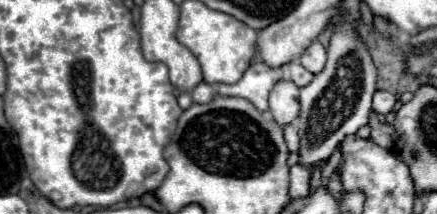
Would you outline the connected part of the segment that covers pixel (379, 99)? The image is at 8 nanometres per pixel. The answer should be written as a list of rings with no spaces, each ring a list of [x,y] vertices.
[[[377,90],[373,94],[373,112],[377,114],[387,114],[393,110],[397,98],[391,94],[391,92],[385,92],[385,90]]]

